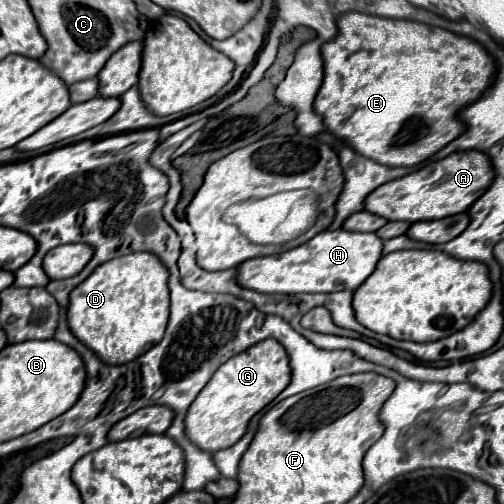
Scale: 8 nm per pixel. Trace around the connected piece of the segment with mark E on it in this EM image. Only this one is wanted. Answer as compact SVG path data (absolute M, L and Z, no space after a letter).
M344 13L336 25L338 35L322 47L324 83L316 95L314 111L322 117L330 133L346 139L360 155L388 167L418 165L460 137L466 129L460 123L460 111L476 101L492 85L496 75L494 57L478 41L446 29L366 13Z

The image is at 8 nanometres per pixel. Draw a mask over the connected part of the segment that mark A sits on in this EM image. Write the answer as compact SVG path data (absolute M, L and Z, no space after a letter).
M462 151L452 153L446 159L428 163L426 167L394 179L392 183L384 183L368 195L366 209L388 219L388 221L428 221L428 219L444 219L456 213L466 211L494 181L494 167L490 157L480 151Z

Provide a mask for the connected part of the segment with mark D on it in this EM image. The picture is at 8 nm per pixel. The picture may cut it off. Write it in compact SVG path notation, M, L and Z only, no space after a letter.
M130 253L102 263L72 293L68 327L104 363L122 365L154 347L168 323L168 269L152 253Z

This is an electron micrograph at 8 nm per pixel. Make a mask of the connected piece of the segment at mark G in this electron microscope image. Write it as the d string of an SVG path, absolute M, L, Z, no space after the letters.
M264 339L244 353L230 357L210 377L186 415L186 435L196 447L216 453L242 439L248 421L262 411L290 383L290 365L284 347L276 339Z

